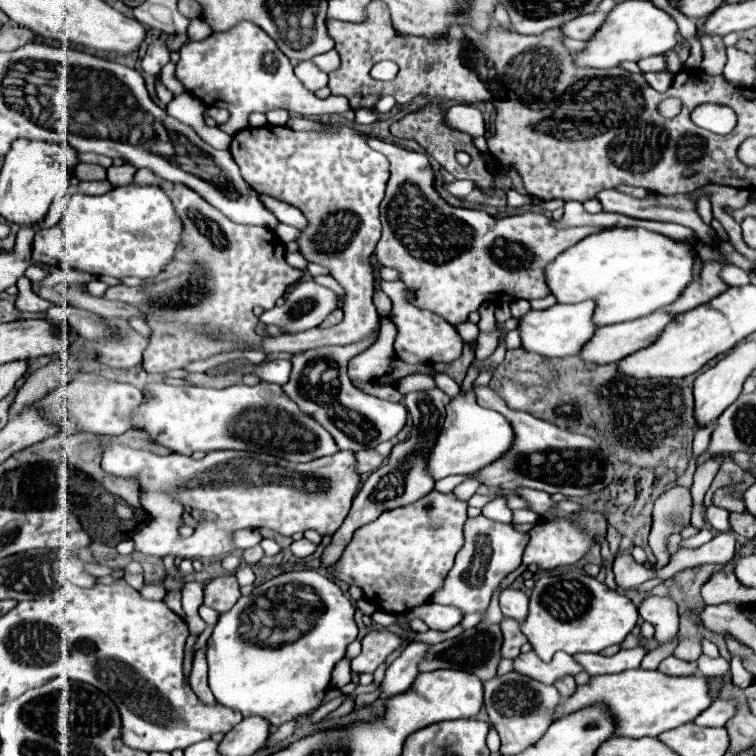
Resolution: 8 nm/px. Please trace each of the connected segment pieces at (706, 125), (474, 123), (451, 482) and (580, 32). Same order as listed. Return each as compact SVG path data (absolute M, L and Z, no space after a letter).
M702 104L692 112L692 122L714 134L730 134L736 126L736 112L730 106Z
M456 104L450 106L446 112L448 124L457 130L466 132L470 136L484 136L486 134L486 124L480 108L470 106L470 104Z
M448 476L448 478L442 478L442 480L436 480L436 486L434 486L434 490L438 490L438 492L452 492L462 480L466 480L468 476Z
M596 10L592 14L584 14L584 16L578 16L578 18L570 20L568 24L562 26L562 32L568 38L576 38L576 40L584 40L586 42L604 24L604 20L606 20L606 14Z

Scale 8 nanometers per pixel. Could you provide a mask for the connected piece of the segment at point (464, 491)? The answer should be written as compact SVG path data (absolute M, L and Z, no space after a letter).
M470 478L470 480L462 482L462 484L454 490L454 494L456 494L460 500L468 500L468 498L472 498L472 496L476 494L478 488L480 488L480 482L474 480L474 478Z

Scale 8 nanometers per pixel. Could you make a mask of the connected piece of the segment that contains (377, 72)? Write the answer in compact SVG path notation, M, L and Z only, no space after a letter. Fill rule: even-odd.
M379 62L370 71L373 79L389 81L393 80L398 73L398 66L395 63Z

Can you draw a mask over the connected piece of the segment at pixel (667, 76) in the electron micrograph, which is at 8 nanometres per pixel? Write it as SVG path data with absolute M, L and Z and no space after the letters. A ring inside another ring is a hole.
M666 70L656 72L656 74L644 74L644 78L658 92L666 92L670 88L670 84L672 84L672 74L666 72Z

